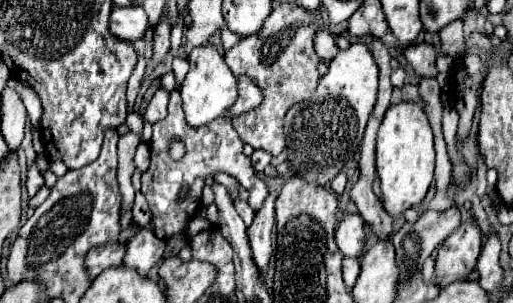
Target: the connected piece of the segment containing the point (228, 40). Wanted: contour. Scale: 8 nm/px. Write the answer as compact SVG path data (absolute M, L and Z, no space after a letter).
M227 26L221 28L221 44L227 51L235 46L241 37L235 33L232 33Z

